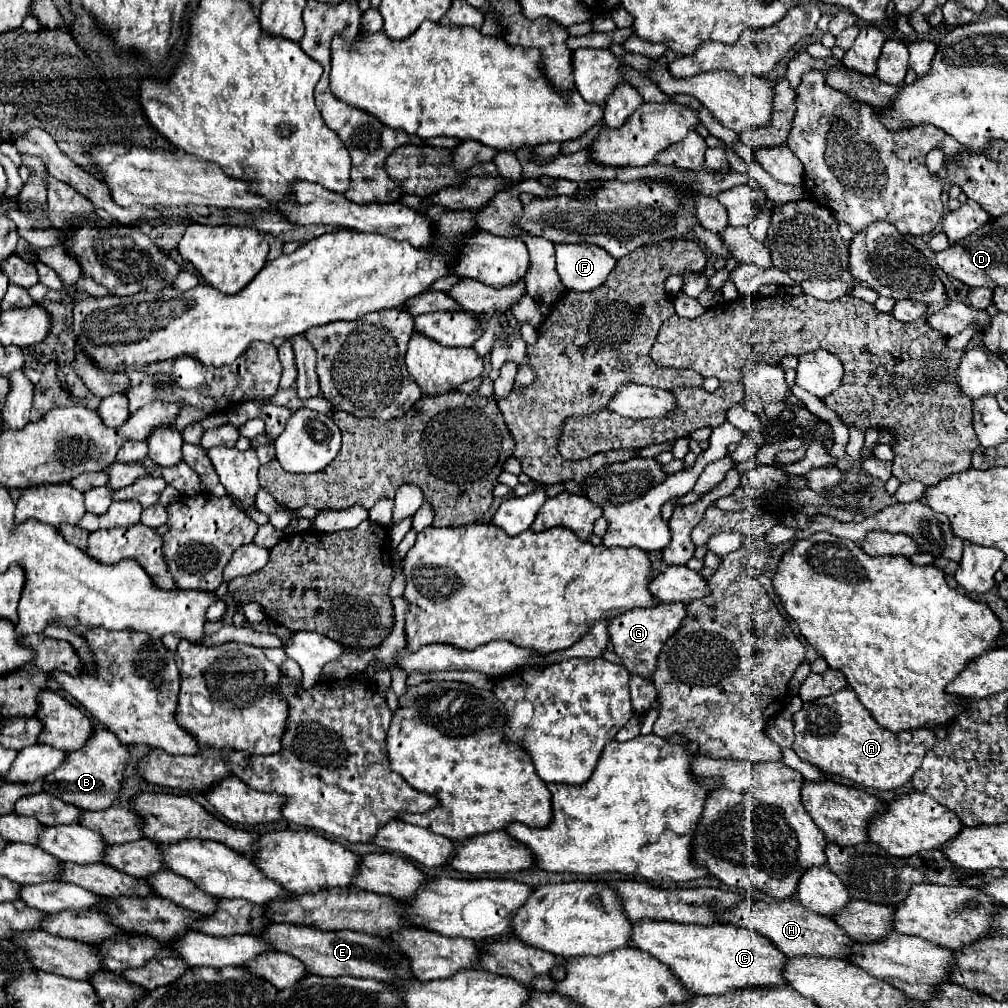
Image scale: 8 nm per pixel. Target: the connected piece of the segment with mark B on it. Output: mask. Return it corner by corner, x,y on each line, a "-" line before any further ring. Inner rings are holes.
97,726
85,746
79,748
79,752
67,752
65,764
43,778
43,790
81,810
105,810
117,798
117,792
121,788
121,772
125,770
127,758
129,752
117,740
117,736
113,736
103,726

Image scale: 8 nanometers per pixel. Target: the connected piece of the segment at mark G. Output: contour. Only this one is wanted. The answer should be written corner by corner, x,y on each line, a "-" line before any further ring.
663,602
651,608
633,608
613,618
607,626
607,634
609,634
609,640
613,642
615,654
623,660
623,666
631,674
639,674
651,680
653,670
657,668
657,654
661,652
667,638
681,626
683,618
685,618
685,604
665,604

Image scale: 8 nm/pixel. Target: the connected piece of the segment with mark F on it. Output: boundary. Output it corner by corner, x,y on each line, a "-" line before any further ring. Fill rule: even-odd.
557,244
557,274
565,288
585,292
599,288
617,260
595,244

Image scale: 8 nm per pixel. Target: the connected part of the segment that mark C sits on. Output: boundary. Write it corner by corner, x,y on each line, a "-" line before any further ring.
639,920
633,922
633,936
631,946
637,950
645,950
661,964
665,964
675,978
693,994
725,994
729,990
737,990
747,984
787,984
783,980
783,966
785,954
779,952
767,938
757,936
751,930
727,926
727,924
709,924
709,928
701,924
669,924
669,920

